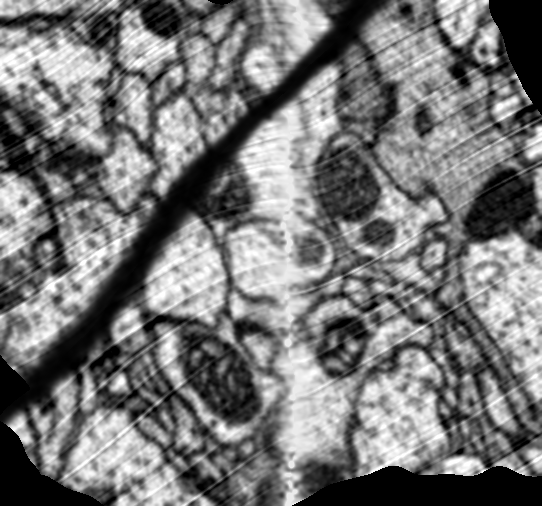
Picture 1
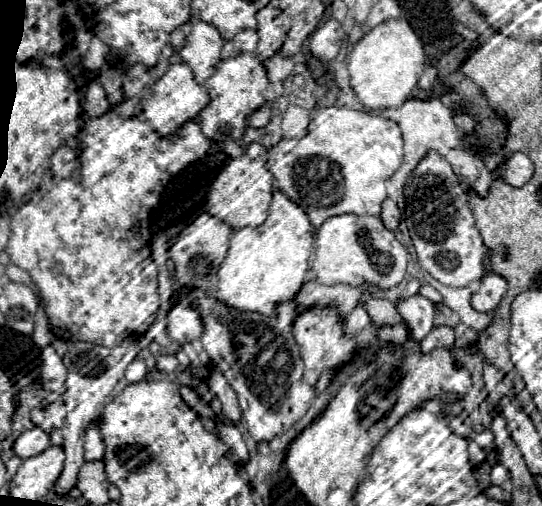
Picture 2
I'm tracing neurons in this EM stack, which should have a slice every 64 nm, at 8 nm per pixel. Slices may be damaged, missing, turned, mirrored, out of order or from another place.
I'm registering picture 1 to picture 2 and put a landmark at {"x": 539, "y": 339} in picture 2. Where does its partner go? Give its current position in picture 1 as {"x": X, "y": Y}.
{"x": 497, "y": 287}

